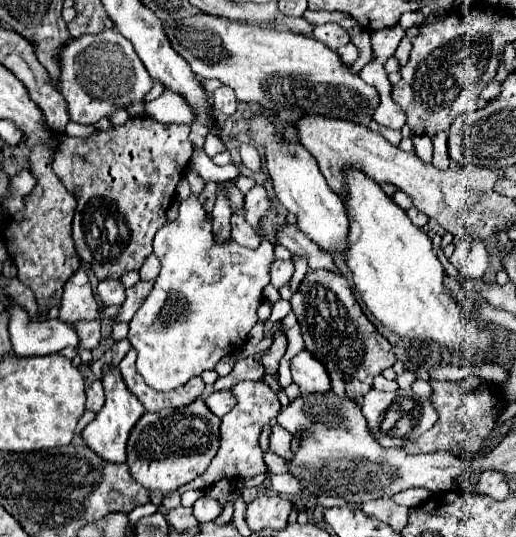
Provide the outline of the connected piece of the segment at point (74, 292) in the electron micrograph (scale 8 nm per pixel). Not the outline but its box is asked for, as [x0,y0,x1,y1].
[59,267,119,323]

